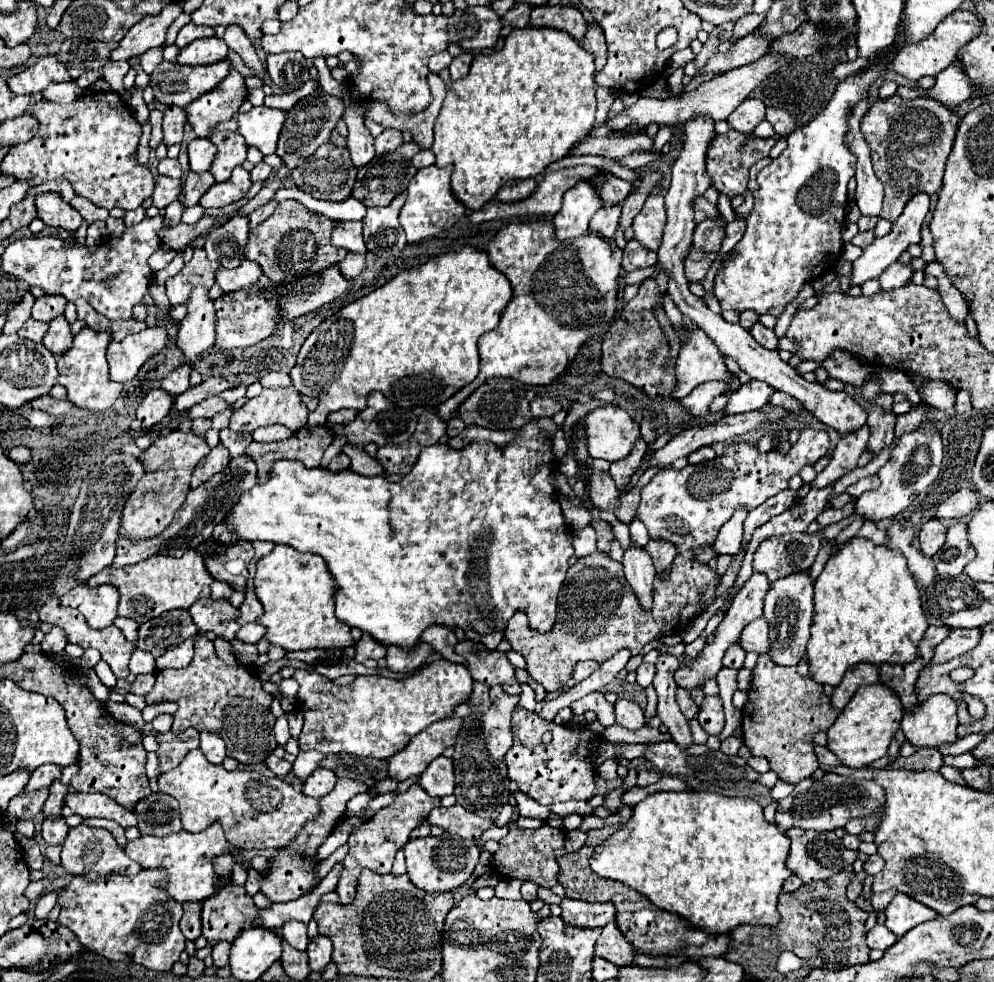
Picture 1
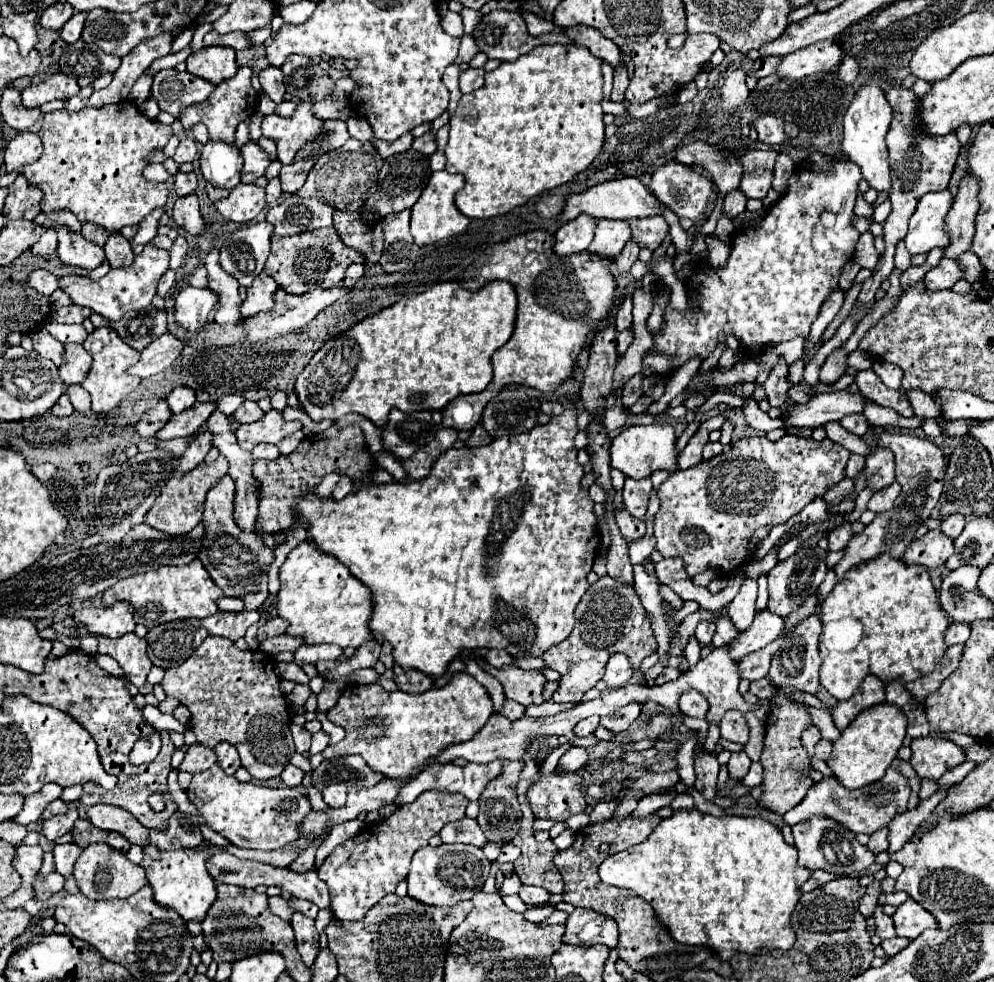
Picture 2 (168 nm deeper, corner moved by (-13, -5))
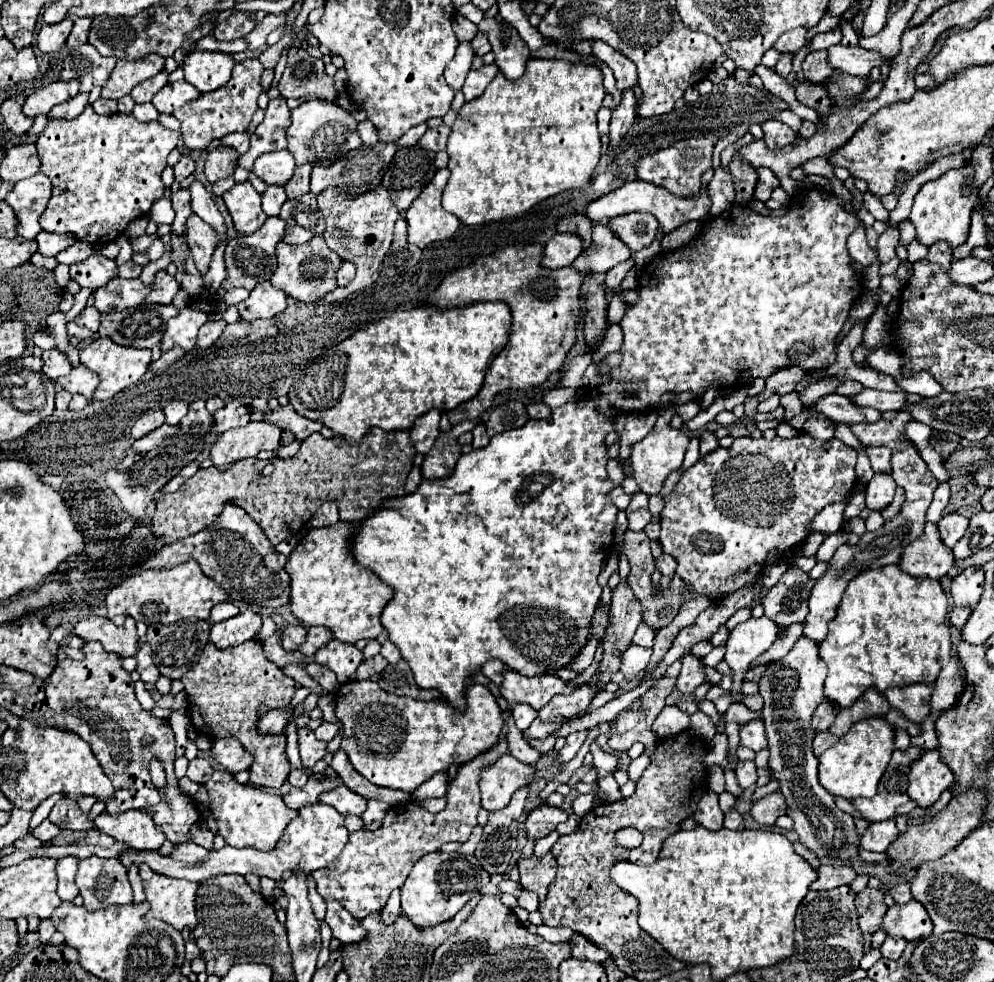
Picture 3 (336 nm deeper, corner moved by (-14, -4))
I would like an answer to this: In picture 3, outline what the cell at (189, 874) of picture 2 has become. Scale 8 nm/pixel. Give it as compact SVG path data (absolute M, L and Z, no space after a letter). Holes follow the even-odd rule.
M140 866L140 878L144 884L146 900L150 902L148 918L160 918L170 926L176 926L176 930L194 928L198 924L198 882L164 878L164 874L156 874L154 870L148 870L148 866Z

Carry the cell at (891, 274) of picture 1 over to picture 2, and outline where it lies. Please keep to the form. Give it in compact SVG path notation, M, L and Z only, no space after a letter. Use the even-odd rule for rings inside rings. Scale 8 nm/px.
M943 257L941 263L925 275L923 283L931 289L951 289L959 279L963 279L963 269L959 261Z

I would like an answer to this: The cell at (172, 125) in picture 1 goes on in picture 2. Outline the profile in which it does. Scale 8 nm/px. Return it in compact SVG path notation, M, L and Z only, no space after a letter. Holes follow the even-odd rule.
M185 139L185 141L179 143L177 153L173 155L173 161L179 163L179 165L181 165L181 163L191 163L191 161L195 159L195 155L197 155L195 141L193 141L193 139Z

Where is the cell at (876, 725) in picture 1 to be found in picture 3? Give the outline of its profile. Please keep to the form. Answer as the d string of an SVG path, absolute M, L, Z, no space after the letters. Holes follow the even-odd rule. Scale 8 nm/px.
M864 718L856 722L846 736L820 756L820 784L832 796L842 796L846 800L854 800L858 796L872 798L894 752L894 730L896 726L892 726L886 718Z

